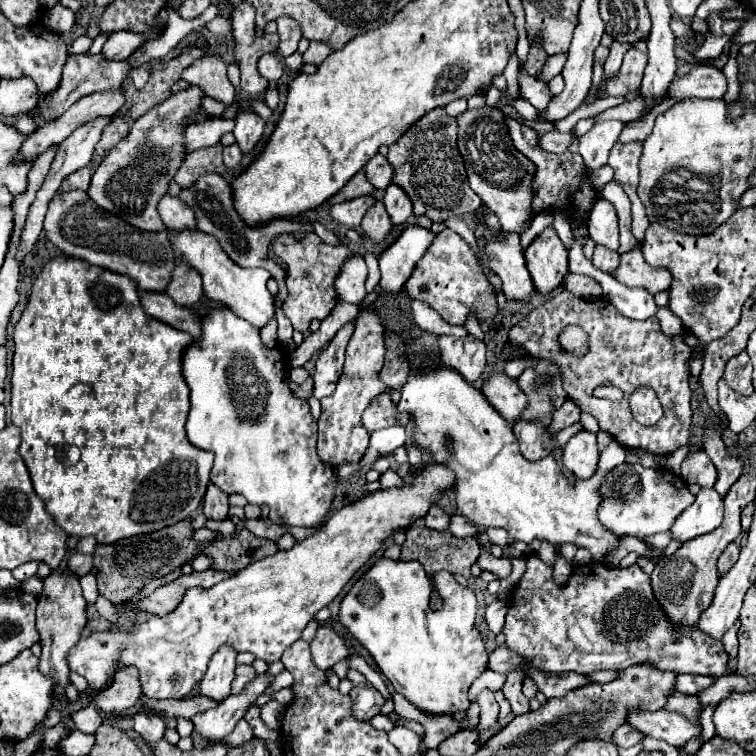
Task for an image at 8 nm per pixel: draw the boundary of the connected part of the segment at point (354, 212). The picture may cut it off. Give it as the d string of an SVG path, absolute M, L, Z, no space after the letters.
M360 196L360 198L354 198L354 200L342 202L342 204L334 204L330 208L330 214L342 226L358 230L364 214L368 212L368 208L372 208L372 204L376 204L374 196Z

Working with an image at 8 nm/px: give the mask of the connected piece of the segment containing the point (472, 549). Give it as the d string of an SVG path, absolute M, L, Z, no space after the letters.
M422 520L412 530L418 530L418 532L408 532L408 540L402 546L404 560L418 560L430 576L440 570L446 570L450 574L462 574L464 578L470 578L470 568L472 568L472 564L476 564L476 560L480 556L480 546L476 540L472 540L472 538L464 540L464 538L452 536L450 532L430 530L422 524Z

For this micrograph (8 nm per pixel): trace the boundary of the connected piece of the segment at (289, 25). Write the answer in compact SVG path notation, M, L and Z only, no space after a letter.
M280 16L276 22L278 22L278 34L280 34L280 52L278 54L282 58L286 58L296 52L302 32L300 32L300 26L296 24L296 20L292 20L290 16Z

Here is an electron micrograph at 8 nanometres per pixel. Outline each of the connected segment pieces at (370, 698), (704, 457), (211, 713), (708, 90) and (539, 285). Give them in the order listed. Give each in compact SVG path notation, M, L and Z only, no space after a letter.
M370 684L354 686L350 692L352 698L352 710L358 720L370 720L372 716L380 714L380 708L384 704L384 698L378 690L374 690Z
M704 450L690 452L682 462L682 478L688 484L696 482L702 488L712 488L716 482L716 476L718 476L716 468Z
M256 674L256 678L236 696L228 696L228 700L220 702L220 706L200 712L192 718L194 728L204 740L222 740L228 736L238 720L244 718L244 712L256 702L260 694L266 692L266 688L274 682L274 676L268 674Z
M694 66L688 74L676 76L668 96L676 102L688 98L722 98L726 94L726 76L712 66Z
M552 226L524 250L524 258L536 292L550 294L562 286L568 274L568 252Z

